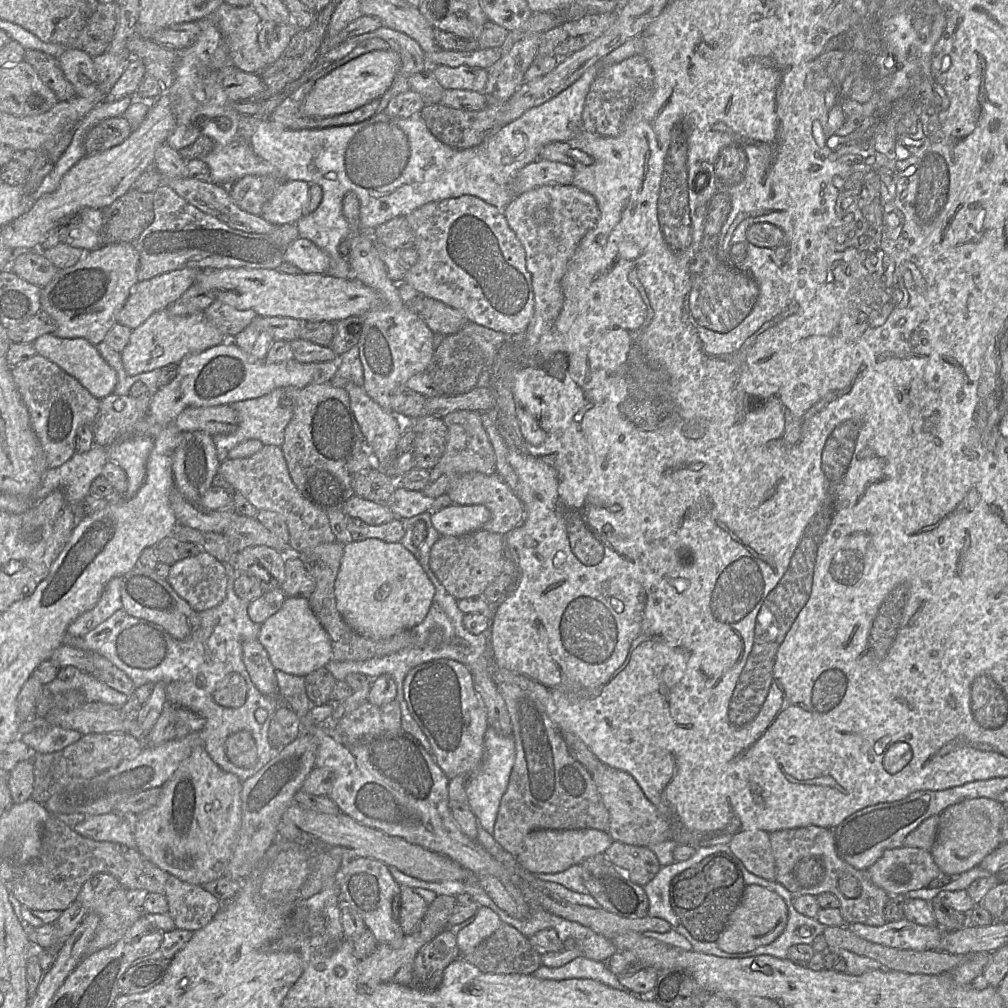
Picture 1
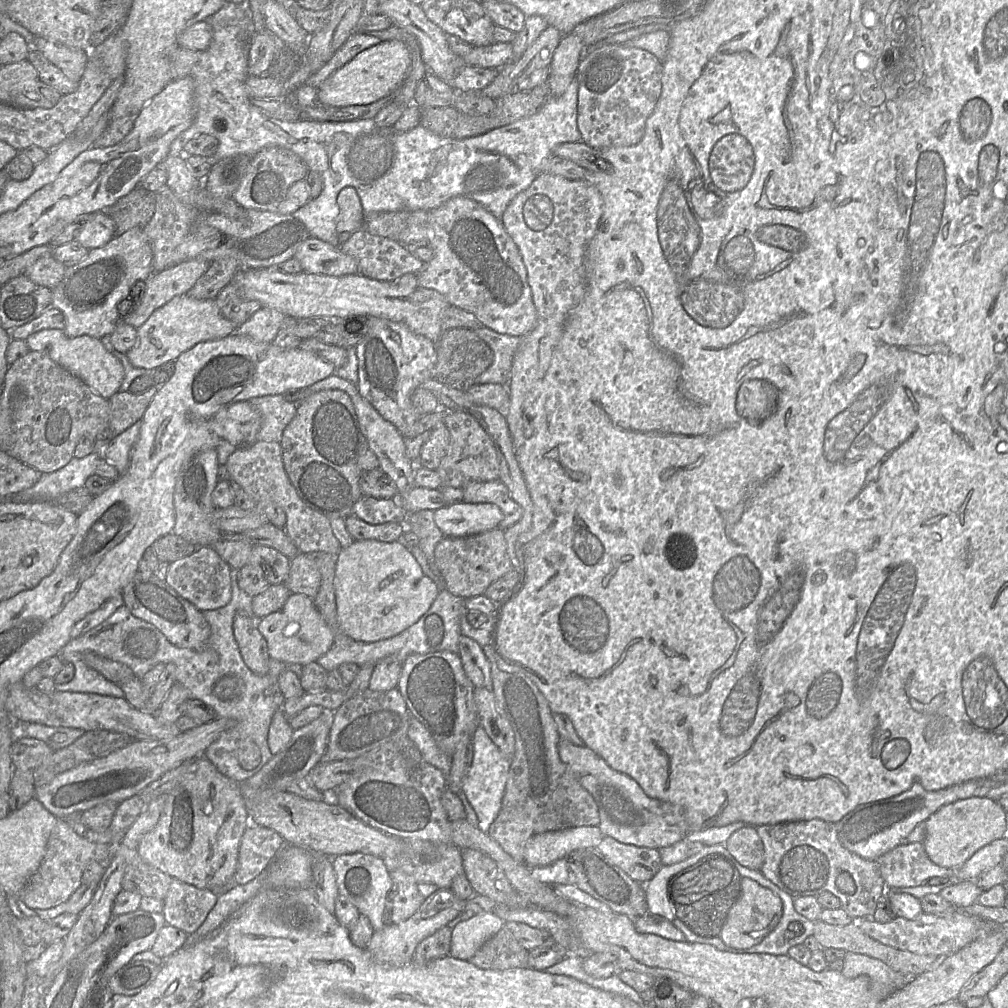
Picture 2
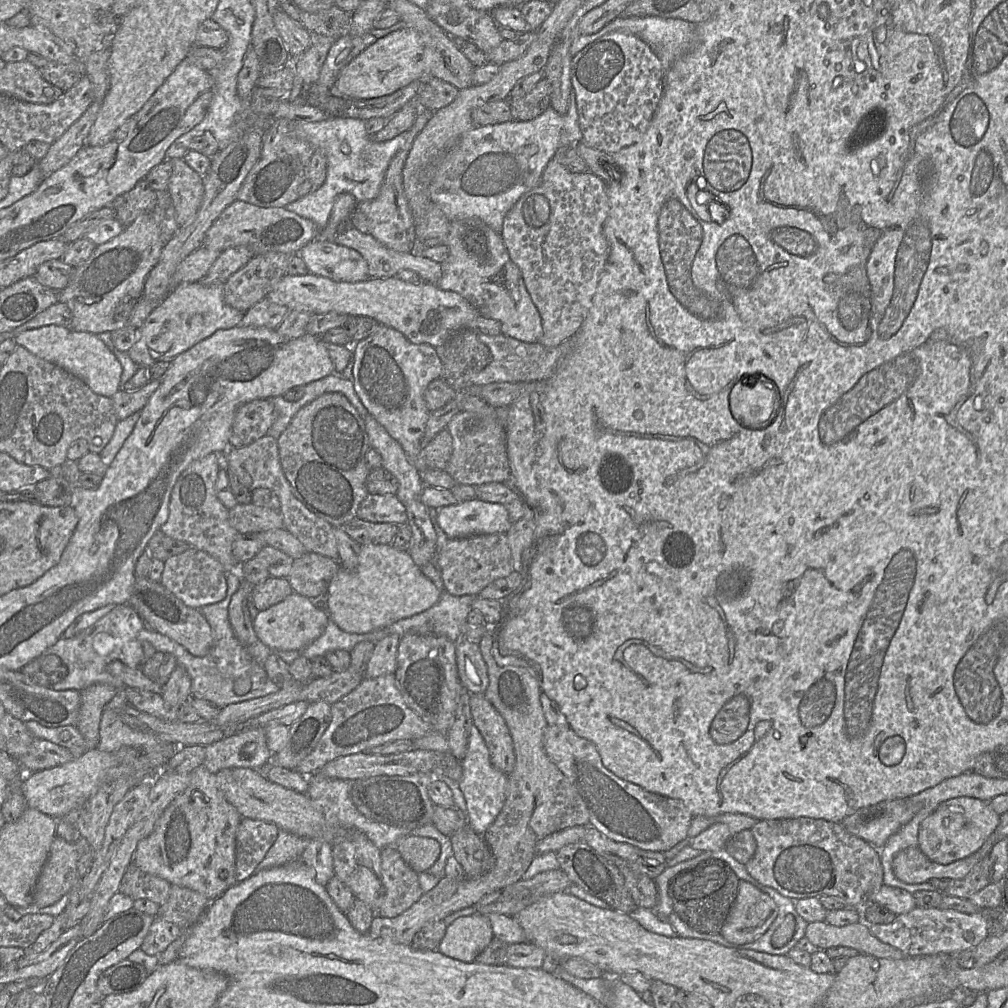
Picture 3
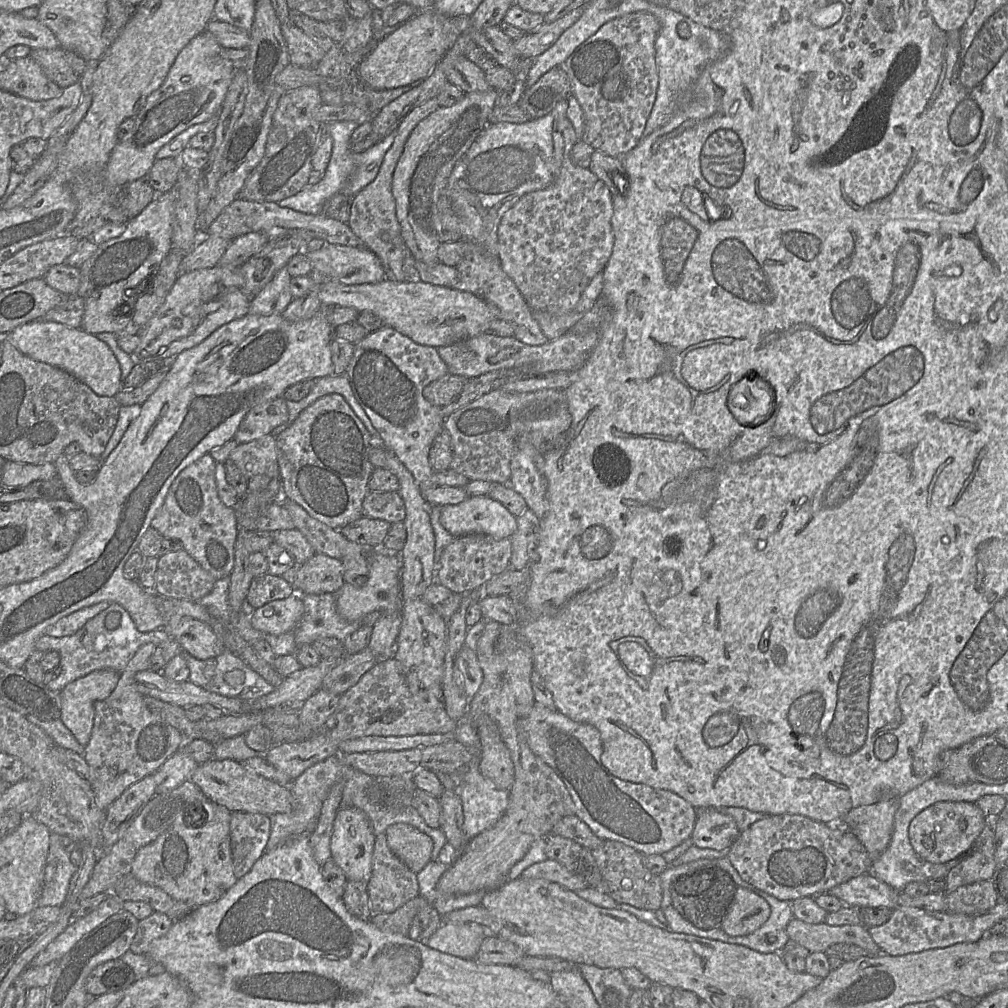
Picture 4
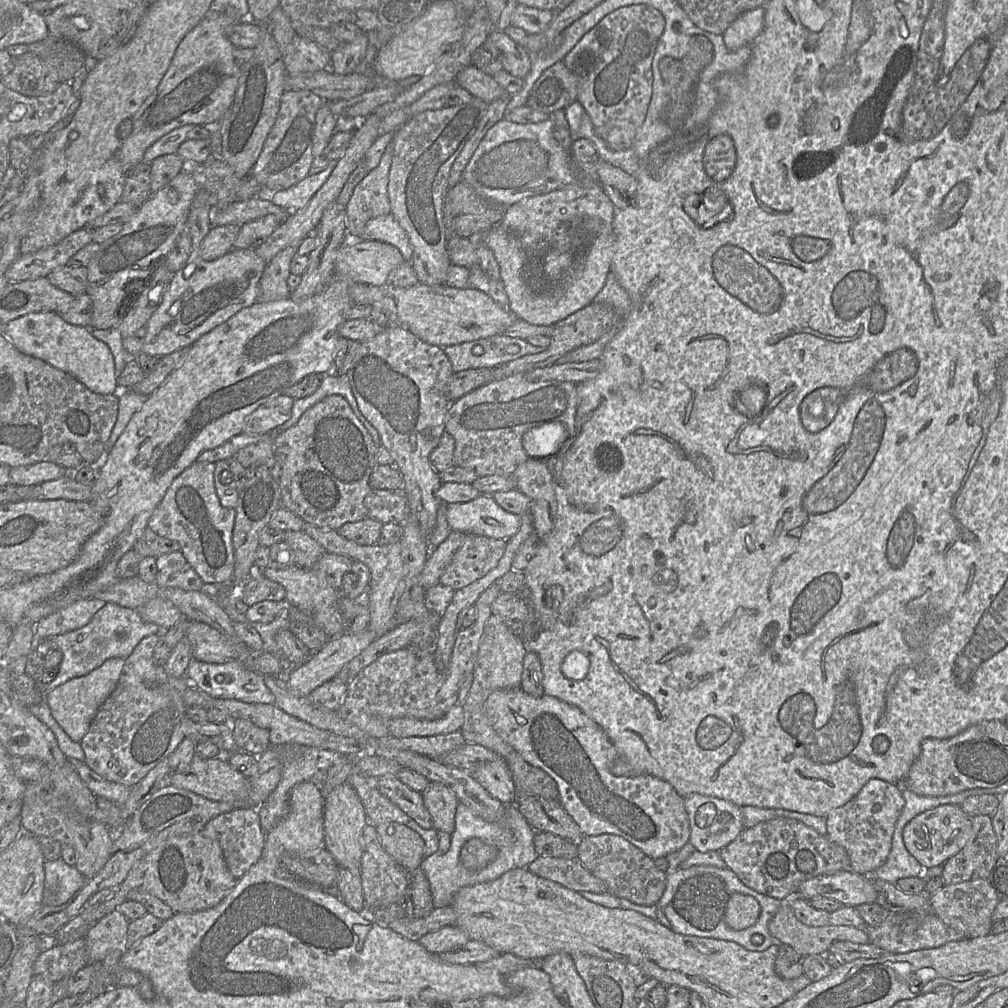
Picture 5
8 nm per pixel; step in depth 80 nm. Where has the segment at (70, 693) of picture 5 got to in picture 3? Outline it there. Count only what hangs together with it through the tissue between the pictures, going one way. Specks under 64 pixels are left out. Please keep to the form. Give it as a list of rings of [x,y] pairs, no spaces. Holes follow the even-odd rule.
[[[94,684],[80,691],[81,705],[76,727],[83,735],[89,749],[98,745],[103,708],[116,693],[117,689],[107,684]]]

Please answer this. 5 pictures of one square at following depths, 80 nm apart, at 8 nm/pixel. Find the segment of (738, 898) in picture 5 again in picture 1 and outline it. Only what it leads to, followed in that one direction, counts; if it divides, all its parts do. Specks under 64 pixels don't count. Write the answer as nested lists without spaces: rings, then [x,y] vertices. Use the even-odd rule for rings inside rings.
[[[746,885],[740,903],[730,915],[716,944],[731,954],[749,952],[776,940],[785,930],[787,921],[788,908],[779,894],[759,885]]]

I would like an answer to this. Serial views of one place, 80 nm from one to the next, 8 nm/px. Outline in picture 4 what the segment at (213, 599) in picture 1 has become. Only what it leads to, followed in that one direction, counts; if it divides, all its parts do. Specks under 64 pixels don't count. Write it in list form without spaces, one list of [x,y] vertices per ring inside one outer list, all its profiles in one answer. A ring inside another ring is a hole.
[[[183,549],[158,558],[155,580],[157,594],[193,602],[209,594],[217,581]]]

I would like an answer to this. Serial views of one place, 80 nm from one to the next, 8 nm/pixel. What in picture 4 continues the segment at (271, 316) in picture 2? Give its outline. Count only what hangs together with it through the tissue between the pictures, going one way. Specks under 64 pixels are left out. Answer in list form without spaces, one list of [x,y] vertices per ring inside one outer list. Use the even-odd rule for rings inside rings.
[[[287,265],[281,268],[272,280],[255,296],[249,307],[249,314],[269,316],[282,314],[293,300],[290,290],[291,275]]]

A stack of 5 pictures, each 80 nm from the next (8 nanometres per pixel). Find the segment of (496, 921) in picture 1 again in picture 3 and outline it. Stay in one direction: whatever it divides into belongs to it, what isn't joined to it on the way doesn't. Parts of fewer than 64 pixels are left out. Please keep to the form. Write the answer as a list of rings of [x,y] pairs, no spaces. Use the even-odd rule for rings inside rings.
[[[478,912],[457,918],[447,926],[438,951],[448,957],[470,963],[489,945],[493,931],[487,915]]]

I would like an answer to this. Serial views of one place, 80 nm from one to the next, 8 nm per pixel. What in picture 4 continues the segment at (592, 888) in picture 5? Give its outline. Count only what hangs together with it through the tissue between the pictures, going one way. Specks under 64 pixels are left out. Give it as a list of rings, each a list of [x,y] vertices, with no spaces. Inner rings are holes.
[[[546,859],[527,867],[520,877],[524,879],[545,879],[571,891],[588,887],[582,878],[551,859]]]

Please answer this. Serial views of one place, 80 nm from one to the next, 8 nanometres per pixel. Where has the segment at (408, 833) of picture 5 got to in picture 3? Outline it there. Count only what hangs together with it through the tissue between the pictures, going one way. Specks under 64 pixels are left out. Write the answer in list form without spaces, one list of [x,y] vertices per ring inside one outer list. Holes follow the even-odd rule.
[[[412,834],[398,839],[395,848],[416,873],[427,871],[440,854],[440,845],[436,840]]]

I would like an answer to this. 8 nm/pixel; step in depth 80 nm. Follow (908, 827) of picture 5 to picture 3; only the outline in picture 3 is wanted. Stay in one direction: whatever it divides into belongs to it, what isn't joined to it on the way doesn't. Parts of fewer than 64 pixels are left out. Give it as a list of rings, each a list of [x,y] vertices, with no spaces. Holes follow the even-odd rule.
[[[957,797],[941,802],[920,824],[917,847],[931,861],[947,865],[978,851],[1000,822],[988,801]]]

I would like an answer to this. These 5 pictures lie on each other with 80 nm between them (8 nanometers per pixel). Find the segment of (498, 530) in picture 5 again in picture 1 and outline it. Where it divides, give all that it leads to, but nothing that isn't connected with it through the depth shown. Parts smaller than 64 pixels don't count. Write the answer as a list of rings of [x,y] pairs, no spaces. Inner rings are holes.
[[[481,504],[456,505],[432,512],[431,521],[441,536],[462,536],[480,530],[491,518]]]

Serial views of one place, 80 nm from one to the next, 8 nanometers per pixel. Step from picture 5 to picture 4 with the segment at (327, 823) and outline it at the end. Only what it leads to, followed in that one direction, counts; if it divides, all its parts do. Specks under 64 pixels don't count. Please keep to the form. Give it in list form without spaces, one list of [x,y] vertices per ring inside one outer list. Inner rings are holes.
[[[340,806],[338,809],[331,835],[331,859],[343,871],[347,880],[367,884],[372,874],[372,857],[375,835],[366,814],[353,807]]]

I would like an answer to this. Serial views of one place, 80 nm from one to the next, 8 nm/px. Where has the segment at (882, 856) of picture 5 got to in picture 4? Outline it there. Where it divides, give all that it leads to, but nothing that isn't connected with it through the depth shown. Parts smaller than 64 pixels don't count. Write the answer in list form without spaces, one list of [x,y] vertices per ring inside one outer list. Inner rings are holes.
[[[892,797],[853,808],[844,816],[841,826],[861,842],[874,860],[890,843],[898,806],[899,798]]]

